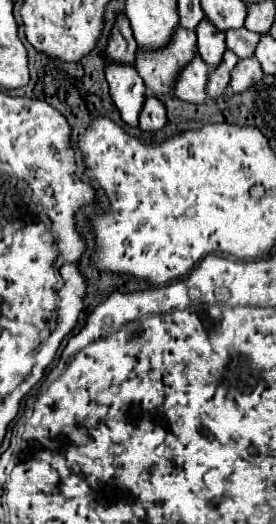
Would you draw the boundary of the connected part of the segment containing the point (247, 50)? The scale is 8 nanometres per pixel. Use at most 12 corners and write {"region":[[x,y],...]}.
{"region":[[246,27],[226,31],[226,47],[240,59],[254,53],[258,35]]}

